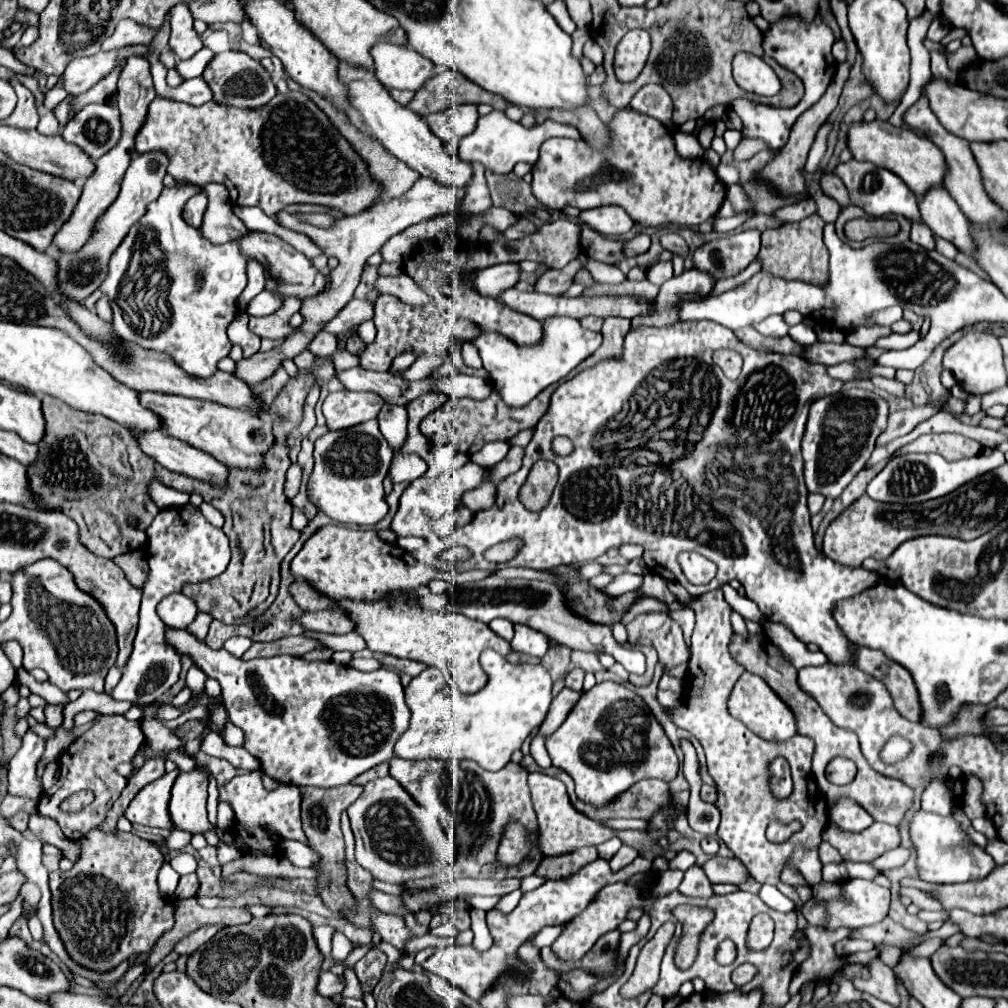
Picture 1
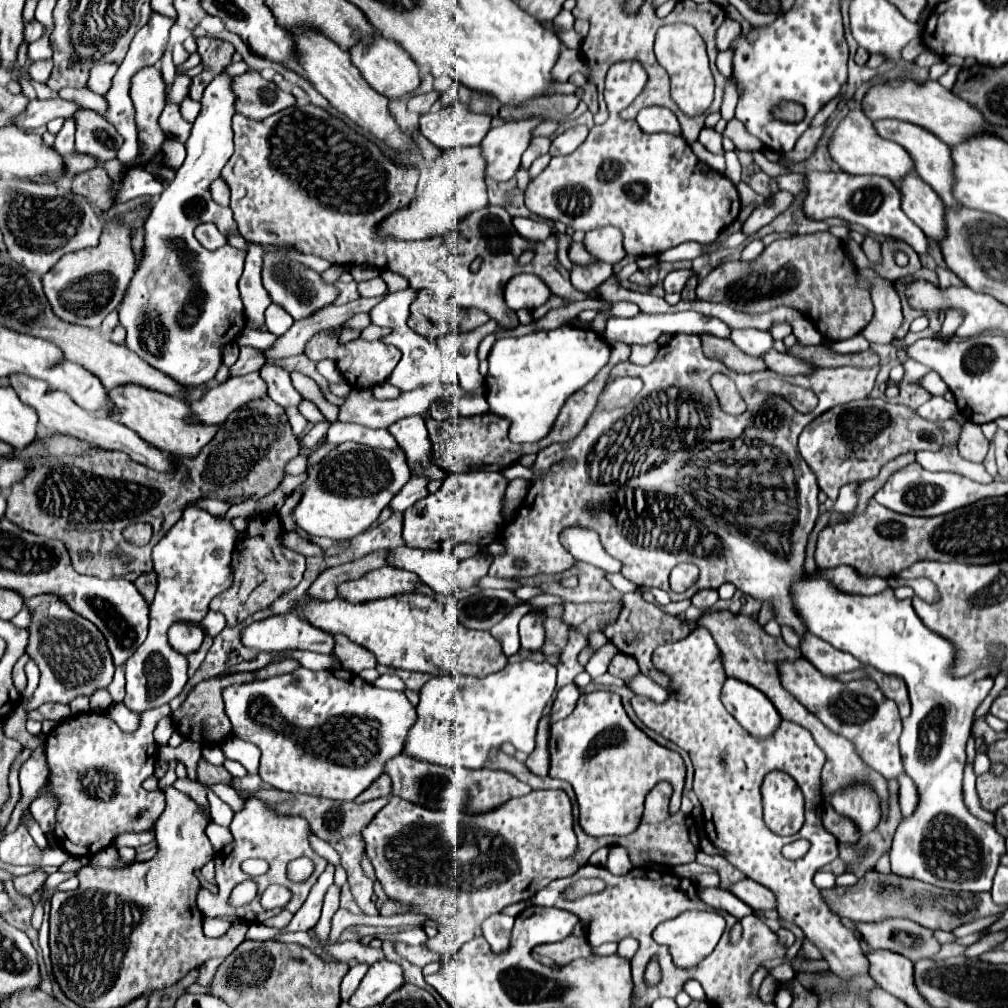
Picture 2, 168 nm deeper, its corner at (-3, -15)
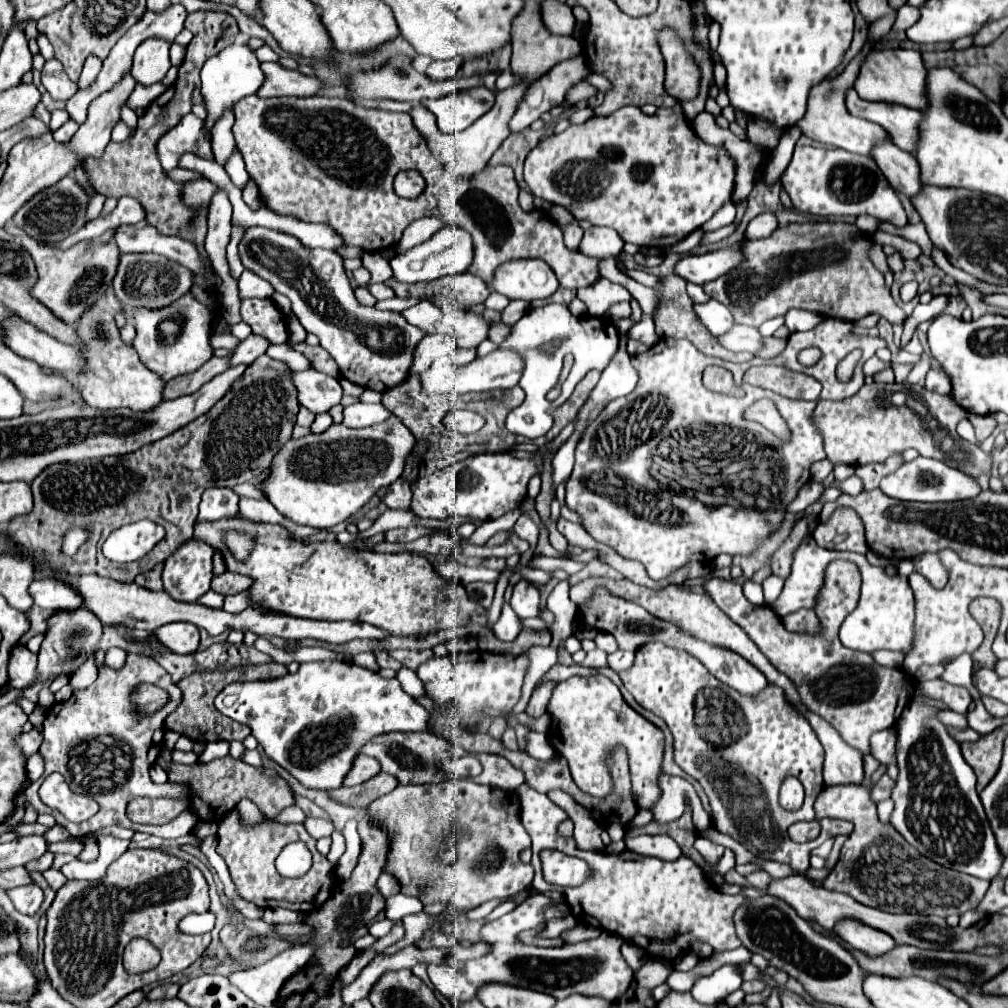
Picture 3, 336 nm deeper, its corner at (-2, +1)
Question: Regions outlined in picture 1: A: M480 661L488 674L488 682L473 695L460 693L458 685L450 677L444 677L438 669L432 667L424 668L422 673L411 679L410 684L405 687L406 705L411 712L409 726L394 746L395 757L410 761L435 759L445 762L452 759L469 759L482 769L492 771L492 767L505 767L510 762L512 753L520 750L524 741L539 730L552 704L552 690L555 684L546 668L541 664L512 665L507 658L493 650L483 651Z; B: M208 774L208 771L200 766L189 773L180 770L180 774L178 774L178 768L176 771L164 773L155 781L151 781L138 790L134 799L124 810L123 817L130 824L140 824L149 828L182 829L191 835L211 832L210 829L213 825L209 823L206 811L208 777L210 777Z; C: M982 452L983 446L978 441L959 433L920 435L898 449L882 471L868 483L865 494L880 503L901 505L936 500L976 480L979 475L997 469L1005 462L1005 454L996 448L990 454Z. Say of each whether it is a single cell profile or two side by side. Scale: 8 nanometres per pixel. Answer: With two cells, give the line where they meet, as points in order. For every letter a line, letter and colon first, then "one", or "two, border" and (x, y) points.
A: one
B: two, border (179, 774), (172, 783), (168, 801), (169, 817), (175, 827)
C: two, border (981, 453), (955, 460), (948, 460), (936, 452), (915, 451), (896, 455)

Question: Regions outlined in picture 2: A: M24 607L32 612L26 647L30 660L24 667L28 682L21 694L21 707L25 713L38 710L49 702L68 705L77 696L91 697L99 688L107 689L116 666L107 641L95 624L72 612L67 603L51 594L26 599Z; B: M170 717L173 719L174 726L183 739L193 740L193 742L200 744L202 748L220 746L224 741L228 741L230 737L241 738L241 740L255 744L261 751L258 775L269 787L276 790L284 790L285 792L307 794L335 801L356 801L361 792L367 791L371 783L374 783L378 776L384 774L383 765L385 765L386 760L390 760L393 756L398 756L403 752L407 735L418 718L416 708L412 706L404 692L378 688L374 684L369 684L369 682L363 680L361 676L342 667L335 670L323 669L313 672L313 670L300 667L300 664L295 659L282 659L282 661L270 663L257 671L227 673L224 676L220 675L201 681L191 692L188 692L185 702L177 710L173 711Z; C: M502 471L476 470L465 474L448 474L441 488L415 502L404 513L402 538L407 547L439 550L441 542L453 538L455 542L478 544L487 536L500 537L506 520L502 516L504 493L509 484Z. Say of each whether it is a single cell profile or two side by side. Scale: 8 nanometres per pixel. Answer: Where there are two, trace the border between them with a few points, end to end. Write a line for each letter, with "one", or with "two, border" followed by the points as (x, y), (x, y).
A: two, border (30, 659), (33, 660), (38, 668), (39, 679), (32, 694), (23, 698)
B: two, border (300, 667), (266, 679), (233, 683), (221, 692), (223, 714), (230, 722), (234, 736)
C: one

